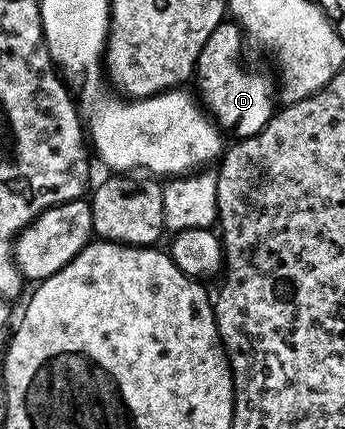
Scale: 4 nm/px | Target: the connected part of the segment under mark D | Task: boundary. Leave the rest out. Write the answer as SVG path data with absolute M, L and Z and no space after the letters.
M222 20L215 32L207 36L207 44L203 44L203 52L199 52L195 71L196 93L200 101L211 111L220 129L226 135L234 134L232 137L237 140L255 136L275 113L274 83L272 86L263 75L252 74L241 63L241 42L242 31L232 21Z

